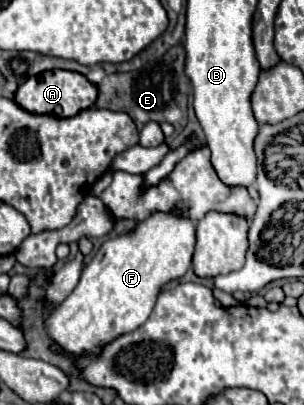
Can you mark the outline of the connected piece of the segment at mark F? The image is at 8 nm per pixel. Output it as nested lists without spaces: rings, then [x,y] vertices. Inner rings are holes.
[[[174,209],[168,213],[156,211],[144,221],[138,221],[132,231],[104,241],[94,259],[84,267],[76,289],[58,305],[58,309],[54,309],[46,317],[44,325],[50,339],[56,341],[64,351],[88,357],[96,355],[102,349],[102,345],[110,343],[118,335],[134,331],[148,319],[160,289],[170,281],[180,279],[190,269],[192,253],[194,253],[194,221],[190,217],[178,215]]]

